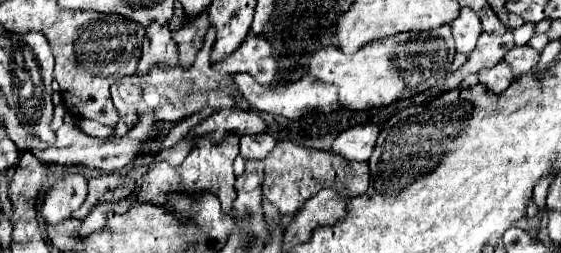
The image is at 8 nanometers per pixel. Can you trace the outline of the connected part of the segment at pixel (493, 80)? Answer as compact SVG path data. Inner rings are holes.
M501 61L501 63L497 63L491 69L481 69L479 71L479 83L487 91L503 93L509 87L509 83L511 83L511 67L505 61Z

